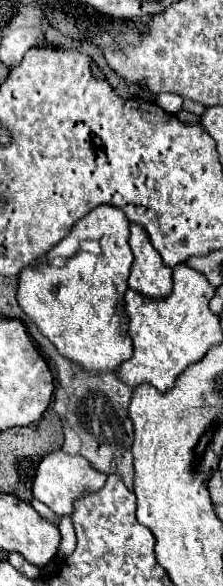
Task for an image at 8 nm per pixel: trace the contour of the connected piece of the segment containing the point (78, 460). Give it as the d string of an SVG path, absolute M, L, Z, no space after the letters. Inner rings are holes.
M52 451L38 465L32 493L38 501L48 505L58 517L64 517L64 515L72 515L72 503L78 497L84 497L88 493L88 489L90 489L90 493L102 489L104 483L106 483L106 475L102 471L94 469L90 465L90 461L86 461L82 455L68 455L64 451Z

